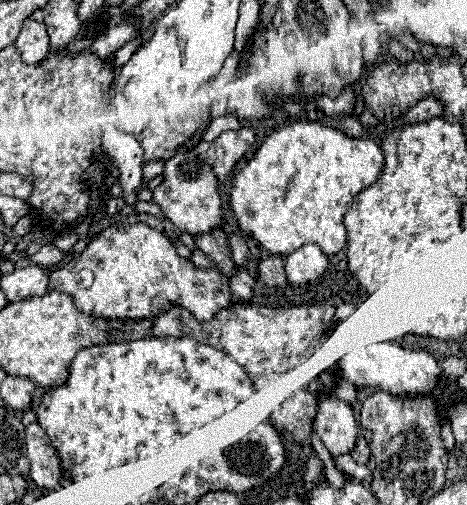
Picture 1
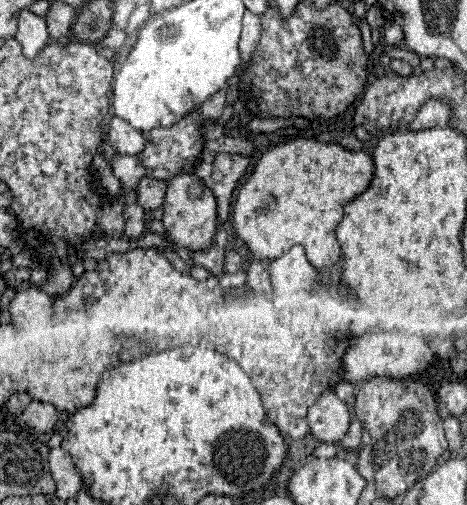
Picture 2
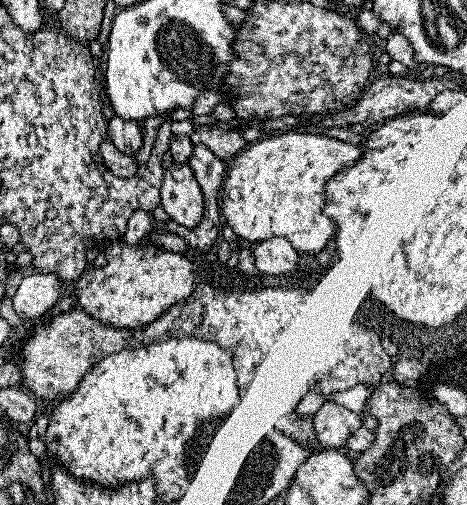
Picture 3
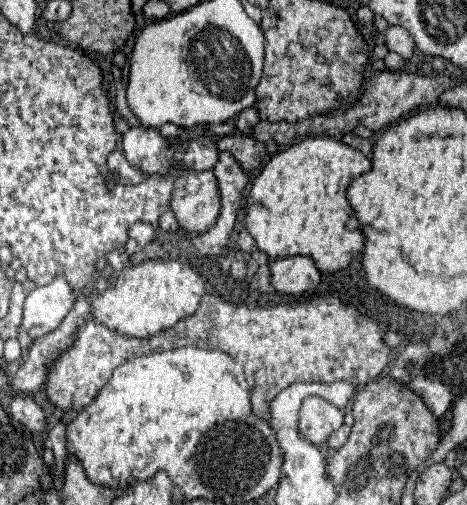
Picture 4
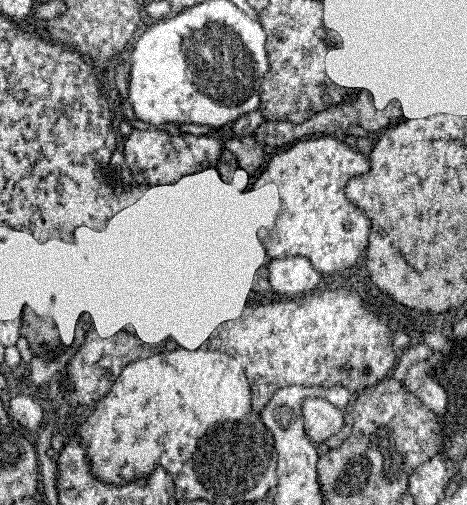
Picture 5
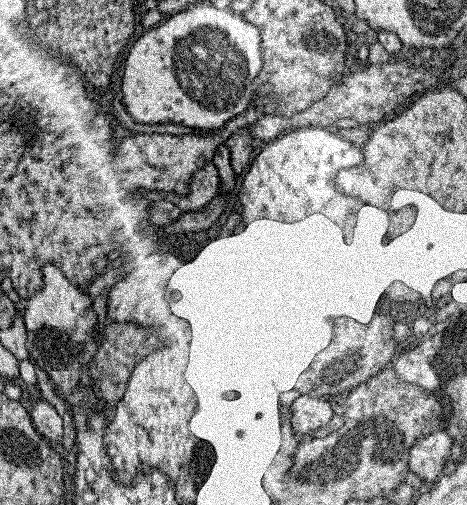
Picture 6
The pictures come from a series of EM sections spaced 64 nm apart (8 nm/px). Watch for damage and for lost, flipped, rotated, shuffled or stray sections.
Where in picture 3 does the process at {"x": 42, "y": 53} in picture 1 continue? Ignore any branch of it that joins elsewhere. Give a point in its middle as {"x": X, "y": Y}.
{"x": 22, "y": 4}

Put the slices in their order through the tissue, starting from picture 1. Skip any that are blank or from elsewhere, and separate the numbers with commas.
1, 2, 3, 4, 5, 6

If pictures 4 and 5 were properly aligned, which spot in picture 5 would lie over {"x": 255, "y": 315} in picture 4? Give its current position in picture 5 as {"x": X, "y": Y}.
{"x": 255, "y": 315}

